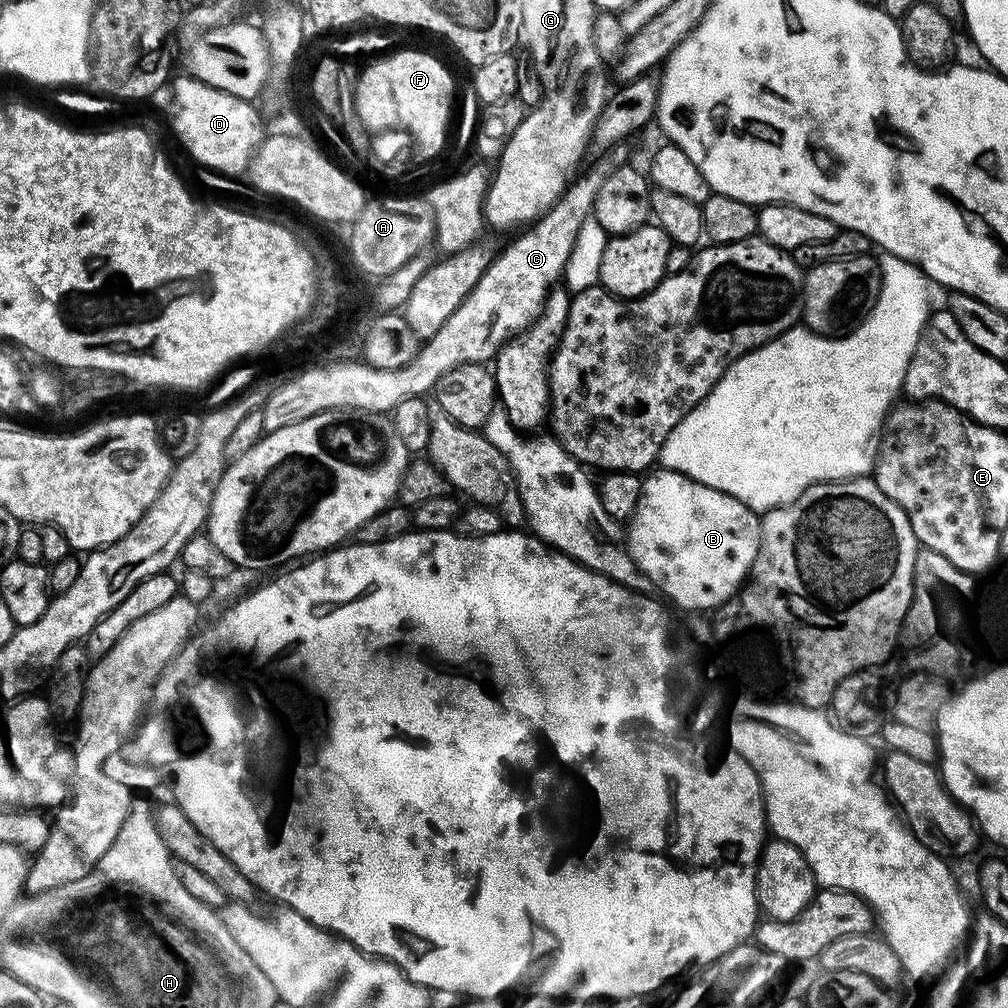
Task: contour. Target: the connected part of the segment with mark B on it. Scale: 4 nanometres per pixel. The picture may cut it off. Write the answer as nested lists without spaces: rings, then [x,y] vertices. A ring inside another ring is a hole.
[[[649,471],[643,477],[642,498],[638,498],[636,512],[626,528],[628,552],[653,589],[661,592],[661,597],[669,596],[678,607],[689,608],[692,614],[711,613],[732,599],[748,579],[748,569],[755,562],[760,545],[760,516],[738,502],[738,498],[700,484],[680,472],[656,471]]]

